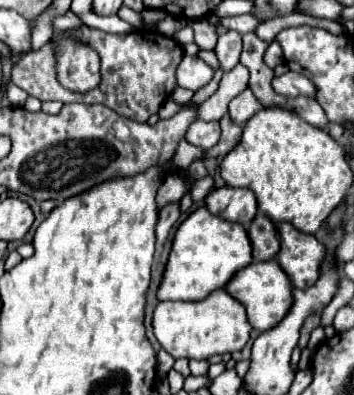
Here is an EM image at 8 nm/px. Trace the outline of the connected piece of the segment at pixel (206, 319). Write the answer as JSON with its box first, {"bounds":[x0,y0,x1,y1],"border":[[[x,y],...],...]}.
{"bounds":[152,289,252,359],"border":[[[224,289],[212,291],[208,299],[196,303],[174,303],[162,301],[154,307],[152,315],[152,329],[162,345],[174,359],[208,359],[210,355],[176,355],[176,353],[234,353],[240,351],[246,341],[250,339],[252,327],[246,321],[246,311],[240,301],[230,297]]]}

